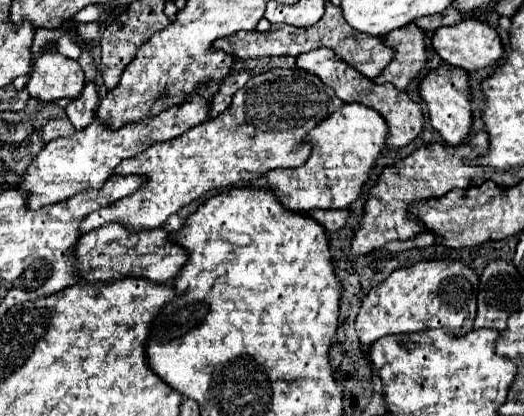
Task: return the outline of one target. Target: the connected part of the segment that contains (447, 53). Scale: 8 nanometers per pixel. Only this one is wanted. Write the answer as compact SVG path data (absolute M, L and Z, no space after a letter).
M462 19L460 23L456 23L452 27L436 29L436 33L432 37L432 47L446 63L466 69L466 71L478 71L478 69L490 67L504 53L498 33L488 23L482 23L478 19Z

